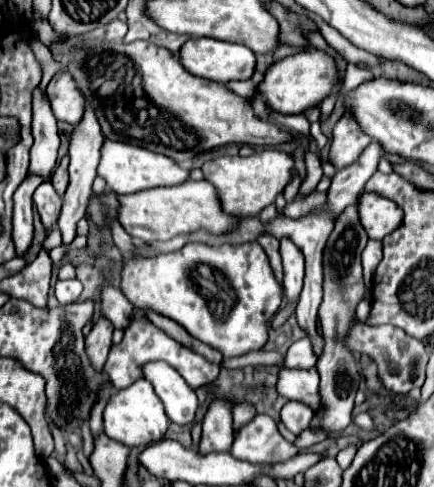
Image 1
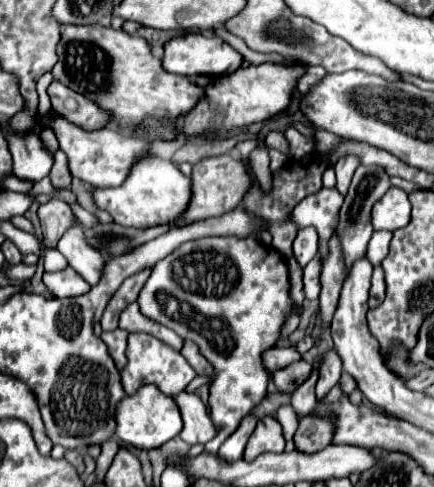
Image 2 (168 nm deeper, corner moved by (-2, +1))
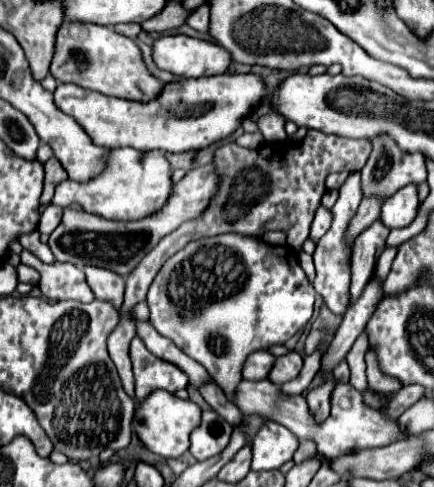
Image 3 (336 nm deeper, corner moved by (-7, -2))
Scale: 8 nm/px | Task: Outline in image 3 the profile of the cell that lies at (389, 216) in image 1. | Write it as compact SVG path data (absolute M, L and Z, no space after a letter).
M414 183L402 187L400 191L396 191L390 199L386 199L384 207L382 207L382 217L380 221L384 225L388 225L390 229L396 227L408 227L418 211L418 187Z

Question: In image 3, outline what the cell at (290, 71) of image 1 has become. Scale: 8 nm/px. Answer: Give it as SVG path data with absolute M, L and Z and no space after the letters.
M212 75L198 79L182 79L166 83L158 97L148 103L128 101L108 95L98 95L74 83L58 83L54 91L56 107L74 117L76 123L88 133L94 145L134 147L138 151L162 149L168 153L180 153L190 149L208 147L240 127L240 121L262 101L264 83L258 75Z

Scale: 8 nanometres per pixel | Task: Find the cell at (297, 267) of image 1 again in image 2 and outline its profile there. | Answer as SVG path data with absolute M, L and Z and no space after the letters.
M307 228L303 232L297 232L297 238L293 242L293 254L301 268L305 268L317 254L317 236L313 228Z

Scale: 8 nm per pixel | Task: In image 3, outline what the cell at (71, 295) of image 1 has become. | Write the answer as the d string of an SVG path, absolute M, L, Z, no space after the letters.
M22 251L22 263L34 267L40 273L38 289L44 297L62 301L62 299L74 299L74 301L94 301L94 295L86 283L84 271L78 267L72 267L72 263L52 263L46 265L38 257L34 257L30 251Z

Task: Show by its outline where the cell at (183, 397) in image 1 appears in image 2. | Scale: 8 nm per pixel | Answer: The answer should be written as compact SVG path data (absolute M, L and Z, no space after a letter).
M183 390L179 392L179 396L173 396L173 400L179 406L179 412L183 418L183 430L179 436L189 446L205 444L207 440L211 440L211 436L215 436L215 428L211 424L209 412L195 392Z

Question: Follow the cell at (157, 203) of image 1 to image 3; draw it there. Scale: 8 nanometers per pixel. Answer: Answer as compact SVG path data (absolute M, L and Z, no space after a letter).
M120 147L116 151L108 151L104 169L96 177L84 183L72 179L58 183L52 203L60 207L78 203L86 213L94 213L106 219L142 219L144 215L152 215L152 211L158 211L164 205L170 187L170 167L162 151L140 153L132 147Z

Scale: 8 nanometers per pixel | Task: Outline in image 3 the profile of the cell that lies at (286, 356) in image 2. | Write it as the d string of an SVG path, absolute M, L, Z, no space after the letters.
M254 351L246 357L244 361L244 367L242 367L242 375L244 379L250 379L250 381L260 381L260 379L266 379L268 375L268 369L272 367L276 357L272 357L268 351Z

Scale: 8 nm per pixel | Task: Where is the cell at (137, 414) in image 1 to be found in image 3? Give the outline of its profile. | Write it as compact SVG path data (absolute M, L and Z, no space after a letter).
M154 391L148 399L144 399L134 417L134 429L142 443L156 455L168 459L168 457L180 457L190 447L190 433L200 427L202 409L192 403L190 399L178 399L172 393L166 391Z

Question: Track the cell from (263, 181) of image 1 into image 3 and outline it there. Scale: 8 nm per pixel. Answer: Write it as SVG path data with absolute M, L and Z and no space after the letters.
M212 165L196 167L188 171L178 183L172 185L170 197L158 213L152 213L138 221L112 221L92 213L65 208L60 225L50 233L48 247L52 249L56 261L62 261L62 263L66 261L76 267L86 267L86 265L102 267L124 277L142 261L142 257L148 251L152 251L152 247L158 245L158 241L164 235L172 233L184 221L196 219L196 215L204 211L204 207L210 203L216 191L216 183L218 183L218 175Z

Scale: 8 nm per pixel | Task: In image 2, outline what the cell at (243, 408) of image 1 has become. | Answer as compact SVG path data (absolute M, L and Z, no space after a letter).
M247 414L247 416L241 420L239 428L223 442L223 448L219 448L219 454L221 454L225 460L237 460L237 458L241 458L241 456L243 456L243 448L245 448L245 444L247 444L247 438L249 438L251 432L255 430L255 426L257 426L257 416Z

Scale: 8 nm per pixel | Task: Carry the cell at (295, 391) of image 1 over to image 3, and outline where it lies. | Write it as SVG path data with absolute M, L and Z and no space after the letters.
M290 351L288 355L276 357L276 361L272 365L272 371L268 373L268 379L276 385L288 383L300 373L300 367L302 367L302 357L296 351Z

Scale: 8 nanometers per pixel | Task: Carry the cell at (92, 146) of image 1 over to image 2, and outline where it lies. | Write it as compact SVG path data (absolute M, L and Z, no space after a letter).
M79 224L71 226L63 238L57 244L57 250L67 258L69 266L73 270L77 270L91 286L99 282L101 270L103 270L103 256L99 250L95 250L87 238L85 232Z

